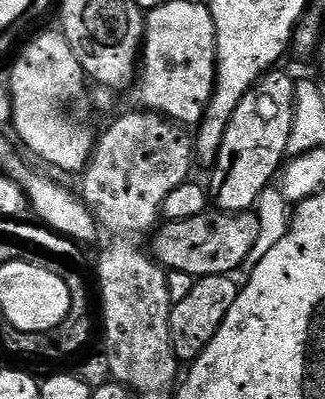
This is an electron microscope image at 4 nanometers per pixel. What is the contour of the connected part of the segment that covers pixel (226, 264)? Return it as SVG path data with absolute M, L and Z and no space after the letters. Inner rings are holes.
M210 209L184 221L166 221L153 232L155 260L167 272L179 271L195 277L203 275L233 276L234 270L252 253L258 233L258 216L254 213L219 213Z

